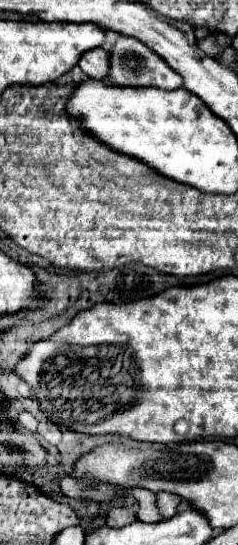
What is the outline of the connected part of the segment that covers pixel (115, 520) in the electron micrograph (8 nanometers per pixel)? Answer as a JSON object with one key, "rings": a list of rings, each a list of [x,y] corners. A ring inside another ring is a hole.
{"rings":[[[125,505],[123,507],[115,507],[115,509],[111,509],[107,513],[107,525],[109,527],[115,527],[115,529],[119,529],[123,525],[131,525],[135,521],[139,521],[137,515],[129,507],[125,507]]]}

